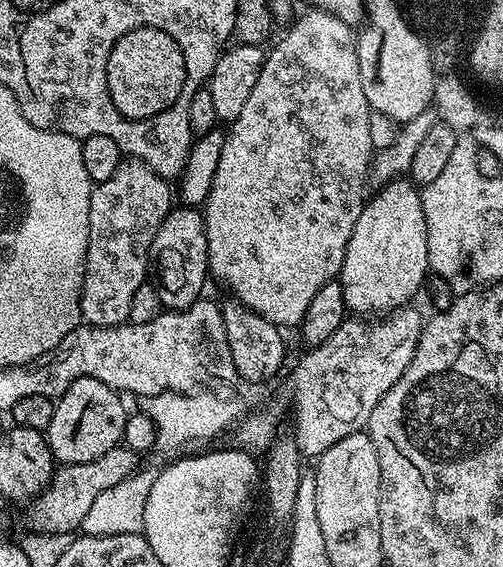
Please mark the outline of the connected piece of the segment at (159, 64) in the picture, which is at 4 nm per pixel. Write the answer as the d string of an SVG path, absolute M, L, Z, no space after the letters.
M140 27L124 34L111 48L104 73L106 73L107 97L122 118L132 120L154 118L160 112L166 111L180 99L185 91L184 84L187 85L188 82L185 58L180 46L172 36L152 27Z

